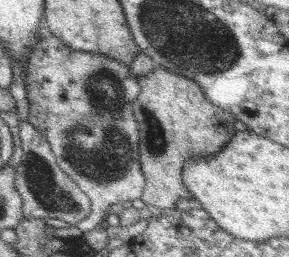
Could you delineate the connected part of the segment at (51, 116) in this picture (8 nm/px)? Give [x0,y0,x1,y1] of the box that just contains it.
[27,32,145,233]

